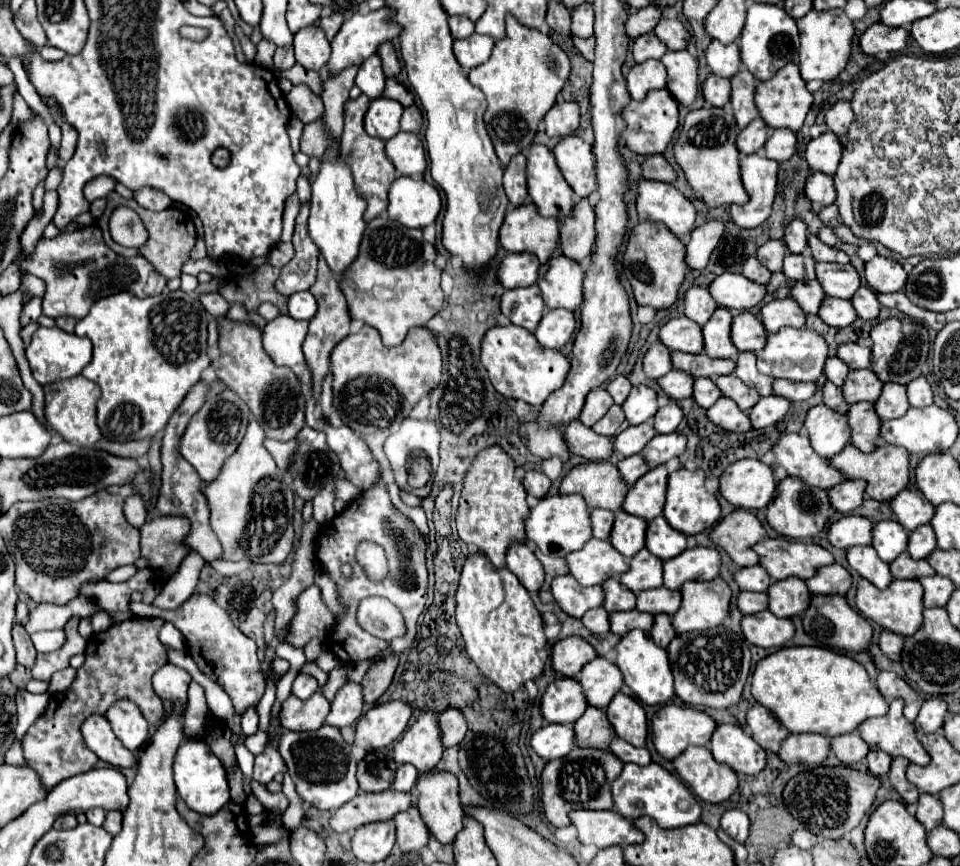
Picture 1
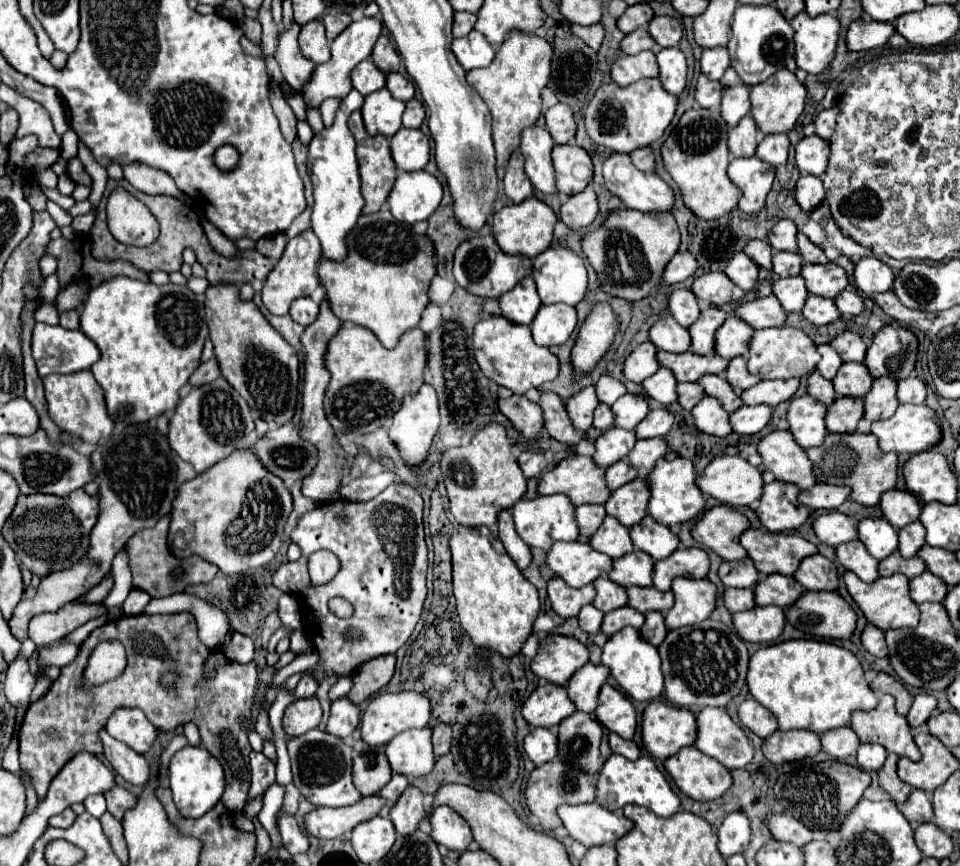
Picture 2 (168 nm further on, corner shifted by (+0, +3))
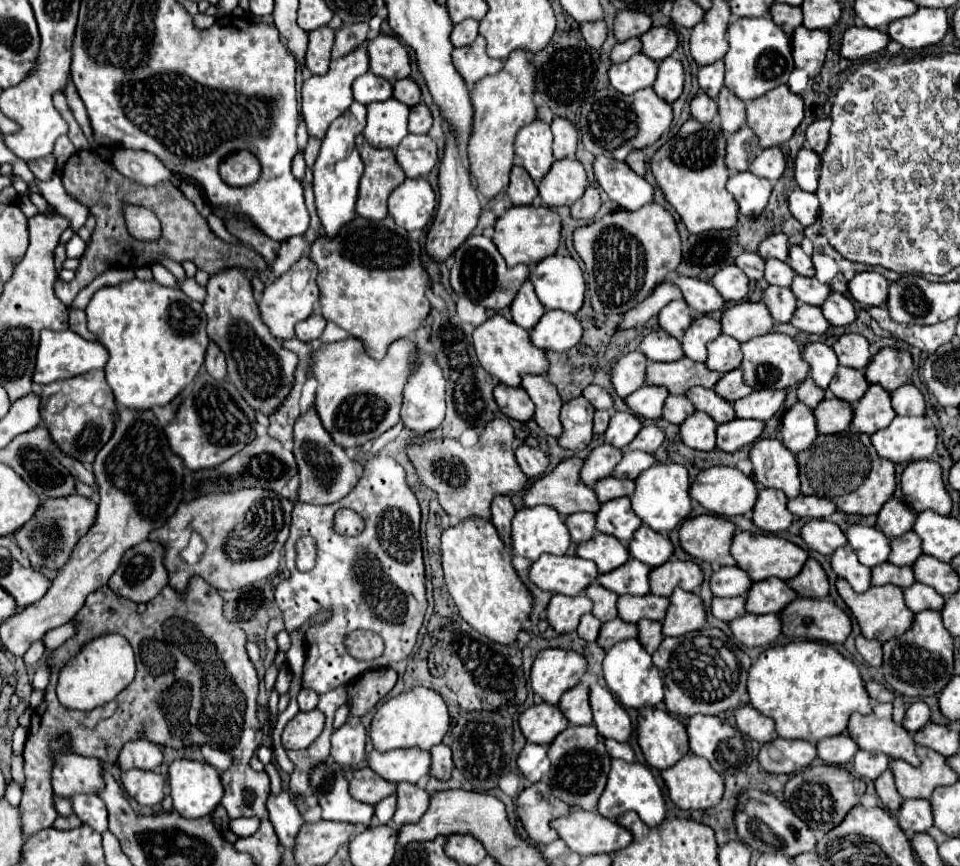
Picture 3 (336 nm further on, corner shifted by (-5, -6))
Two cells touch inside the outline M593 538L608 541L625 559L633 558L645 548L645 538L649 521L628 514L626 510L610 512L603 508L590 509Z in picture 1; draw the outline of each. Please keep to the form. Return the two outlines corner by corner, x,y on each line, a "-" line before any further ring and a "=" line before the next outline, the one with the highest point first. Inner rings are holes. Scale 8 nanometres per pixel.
603,508
590,509
593,538
604,541
610,540
614,519
614,512
610,512
=
626,510
615,512
613,531
609,543
614,546
618,553
623,554
625,559
633,558
642,548
645,548
645,538
649,521
645,518
628,514

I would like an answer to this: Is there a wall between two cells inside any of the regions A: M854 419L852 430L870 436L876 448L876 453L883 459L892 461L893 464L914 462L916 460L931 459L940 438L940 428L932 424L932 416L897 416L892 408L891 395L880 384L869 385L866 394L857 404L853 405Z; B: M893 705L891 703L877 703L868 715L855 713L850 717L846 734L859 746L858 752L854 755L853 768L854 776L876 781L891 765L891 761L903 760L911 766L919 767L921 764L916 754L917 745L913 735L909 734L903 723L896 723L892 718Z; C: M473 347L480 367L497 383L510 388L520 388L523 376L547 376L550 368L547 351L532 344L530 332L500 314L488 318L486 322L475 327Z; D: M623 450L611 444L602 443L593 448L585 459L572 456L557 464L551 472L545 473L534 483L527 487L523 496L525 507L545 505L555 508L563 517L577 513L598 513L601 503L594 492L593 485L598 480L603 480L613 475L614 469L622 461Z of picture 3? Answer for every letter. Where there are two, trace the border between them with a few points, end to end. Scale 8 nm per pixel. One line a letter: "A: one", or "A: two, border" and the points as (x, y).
A: two, border (896, 414), (889, 424), (878, 429), (870, 436)
B: two, border (859, 749), (883, 752), (891, 760)
C: one
D: two, border (584, 459), (579, 476), (592, 487)

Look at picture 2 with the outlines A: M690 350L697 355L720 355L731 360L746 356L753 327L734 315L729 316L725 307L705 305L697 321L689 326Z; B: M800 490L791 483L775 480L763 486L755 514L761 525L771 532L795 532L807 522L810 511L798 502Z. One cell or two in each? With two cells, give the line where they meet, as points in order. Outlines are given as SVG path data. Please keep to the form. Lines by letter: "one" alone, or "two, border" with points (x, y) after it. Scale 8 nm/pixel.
A: two, border (728, 315), (714, 332), (713, 352)
B: one

